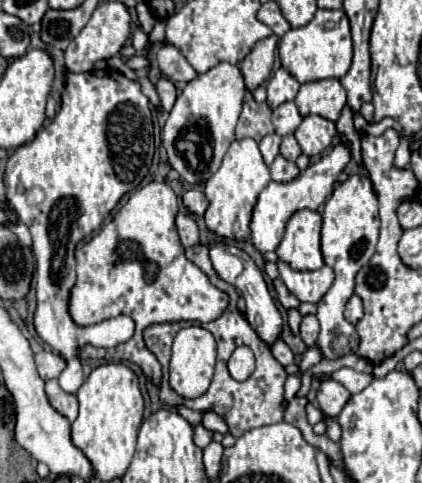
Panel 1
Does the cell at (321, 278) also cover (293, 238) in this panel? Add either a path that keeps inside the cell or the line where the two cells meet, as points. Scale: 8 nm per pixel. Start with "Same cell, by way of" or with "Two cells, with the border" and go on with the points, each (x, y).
Two cells, with the border (279, 258), (282, 261), (288, 262), (288, 265), (291, 265), (293, 270), (300, 271), (313, 271), (316, 269), (321, 269), (325, 264)

